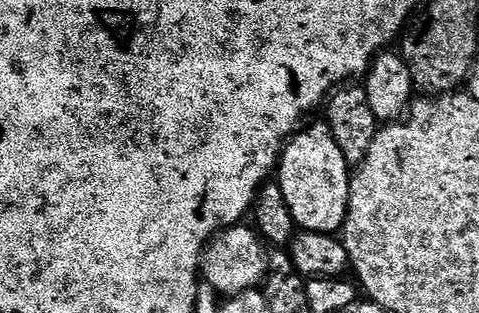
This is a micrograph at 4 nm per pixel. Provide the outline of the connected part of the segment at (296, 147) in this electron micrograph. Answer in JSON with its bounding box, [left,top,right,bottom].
[276,121,352,235]

